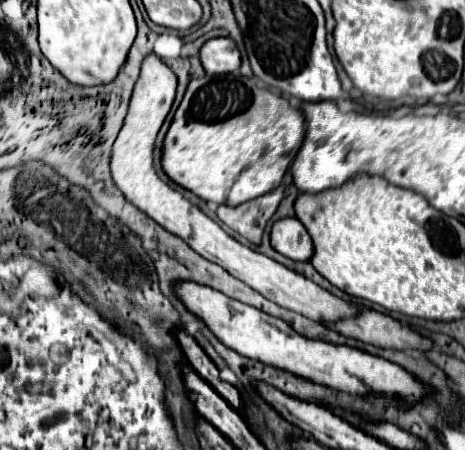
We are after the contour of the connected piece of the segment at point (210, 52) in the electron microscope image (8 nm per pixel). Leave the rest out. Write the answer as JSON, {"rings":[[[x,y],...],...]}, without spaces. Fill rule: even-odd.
{"rings":[[[211,38],[199,50],[201,66],[207,74],[229,74],[241,66],[239,50],[231,38]]]}

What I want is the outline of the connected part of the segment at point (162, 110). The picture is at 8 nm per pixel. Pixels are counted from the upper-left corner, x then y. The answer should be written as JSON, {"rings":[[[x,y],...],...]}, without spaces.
{"rings":[[[155,52],[147,54],[145,60],[141,62],[141,72],[131,94],[125,124],[113,144],[113,154],[111,154],[111,174],[119,190],[125,194],[125,198],[141,212],[145,212],[149,218],[153,218],[159,226],[163,226],[167,232],[187,242],[197,254],[219,264],[223,270],[227,270],[231,276],[239,278],[241,282],[249,284],[267,300],[287,310],[299,312],[305,318],[321,324],[355,316],[356,304],[337,298],[329,292],[321,292],[321,286],[315,286],[315,282],[309,282],[307,278],[295,274],[293,270],[287,270],[283,264],[251,250],[249,246],[239,244],[229,234],[225,234],[225,230],[217,222],[205,216],[189,200],[185,200],[177,190],[161,182],[161,178],[155,174],[153,168],[153,142],[157,138],[157,132],[165,116],[171,110],[171,104],[175,100],[175,88],[177,88],[177,76],[173,74],[173,70],[167,68],[167,64]]]}

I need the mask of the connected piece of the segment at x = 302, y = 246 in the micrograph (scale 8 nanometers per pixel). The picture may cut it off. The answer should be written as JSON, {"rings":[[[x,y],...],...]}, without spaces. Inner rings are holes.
{"rings":[[[283,218],[271,226],[271,246],[291,260],[311,260],[313,242],[297,218]]]}

